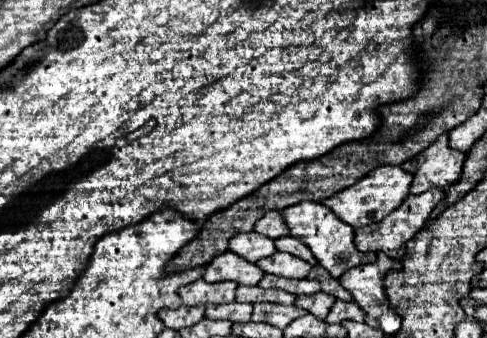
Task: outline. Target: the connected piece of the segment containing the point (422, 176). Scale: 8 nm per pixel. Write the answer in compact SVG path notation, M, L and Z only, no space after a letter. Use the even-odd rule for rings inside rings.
M442 133L422 153L418 153L414 159L402 165L402 169L414 175L410 193L418 195L432 187L444 189L456 183L462 175L464 161L466 161L466 153L452 149L448 145L448 133Z

